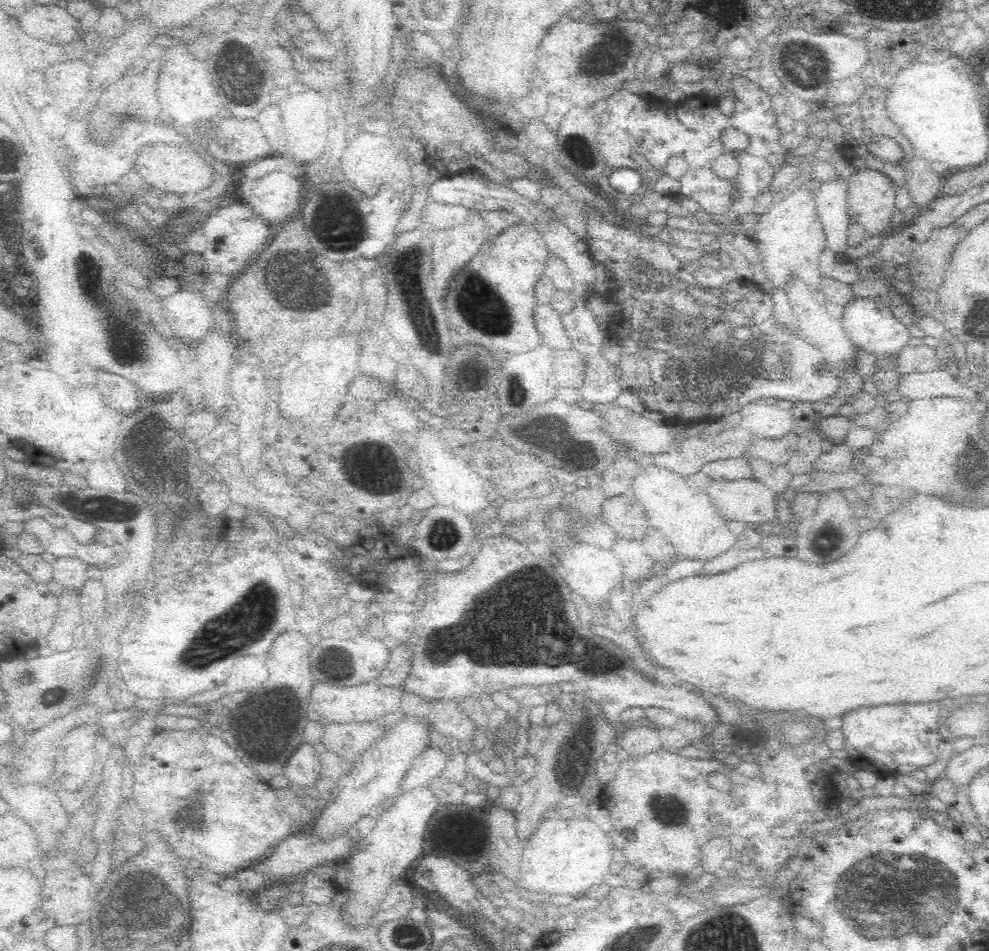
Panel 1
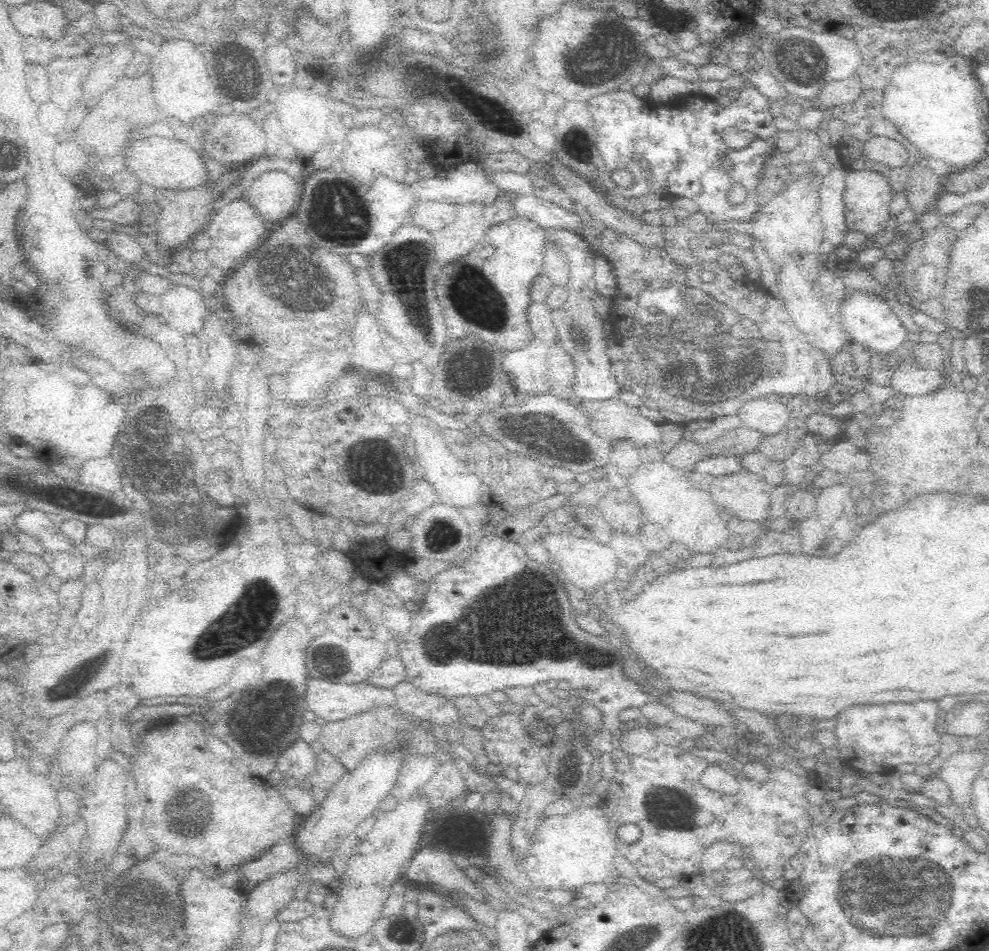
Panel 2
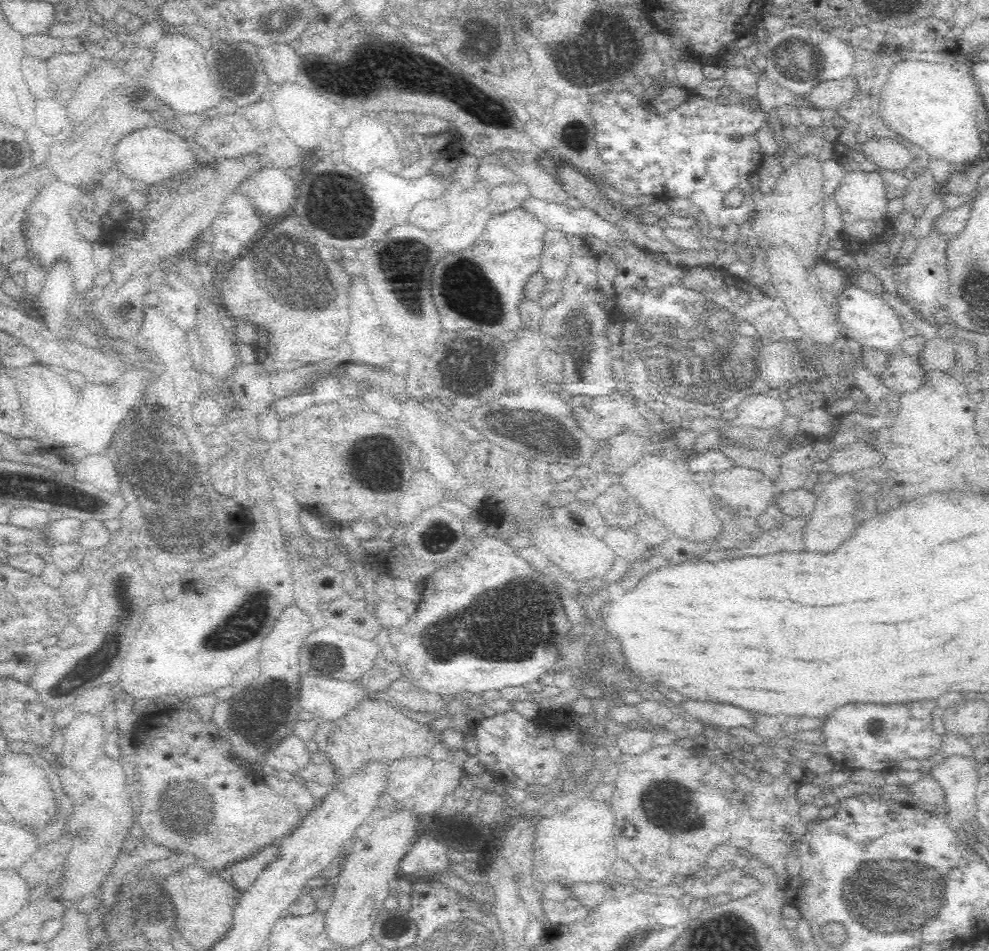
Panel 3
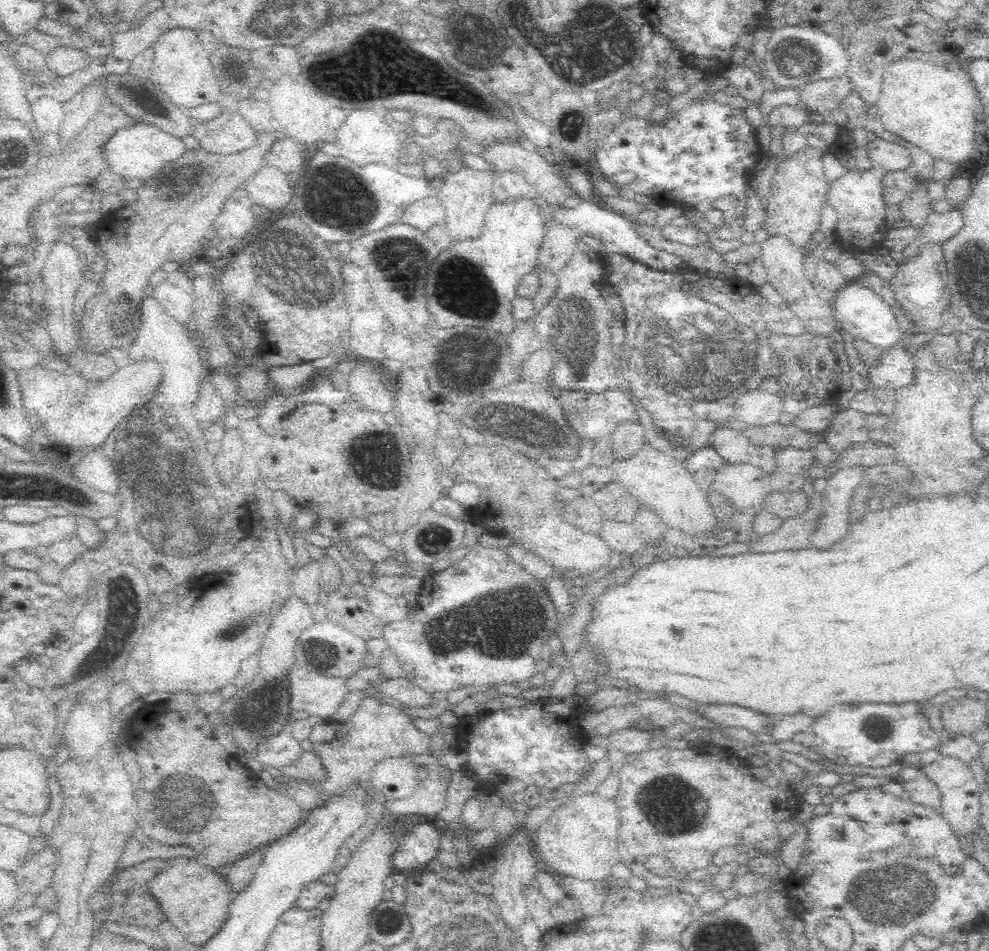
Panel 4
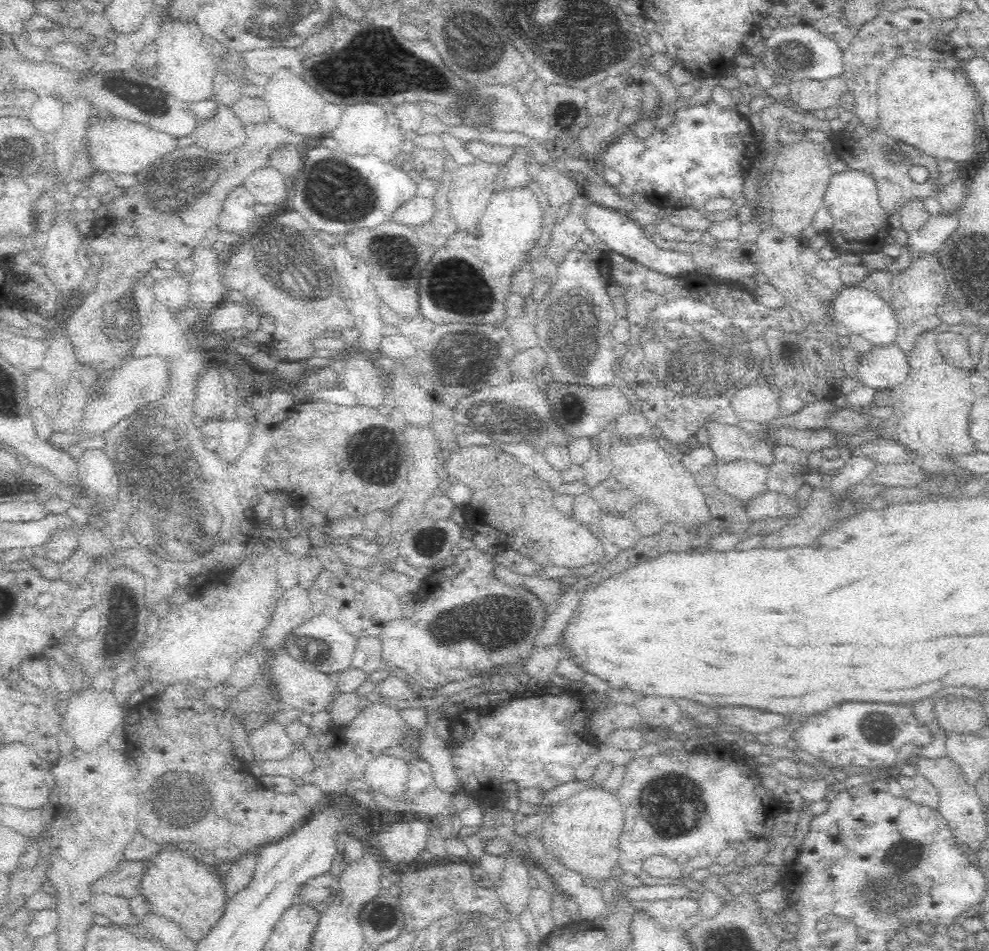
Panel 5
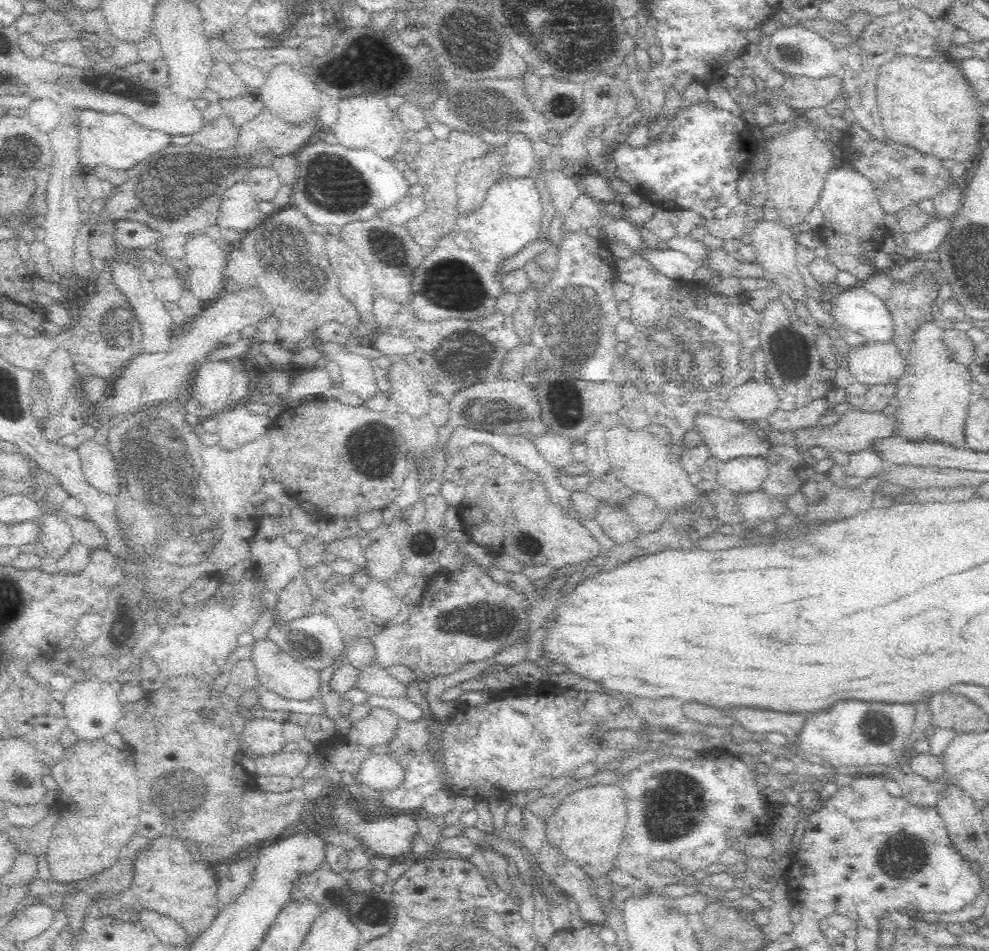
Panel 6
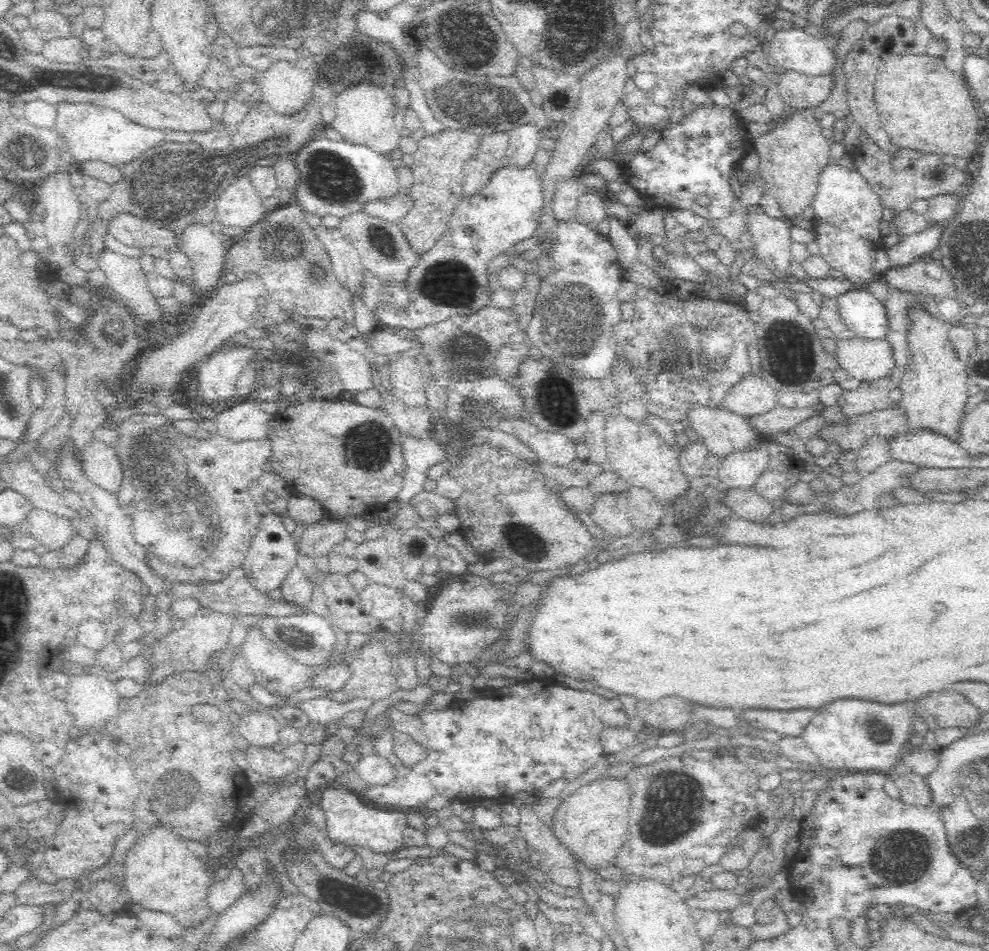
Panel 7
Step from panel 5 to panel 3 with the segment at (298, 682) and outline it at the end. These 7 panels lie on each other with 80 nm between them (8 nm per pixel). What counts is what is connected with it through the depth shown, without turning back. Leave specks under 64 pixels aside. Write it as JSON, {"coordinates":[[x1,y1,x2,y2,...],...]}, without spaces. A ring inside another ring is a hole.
{"coordinates":[[301,674,301,689,304,690,302,694,302,710,308,710,312,712,314,716,320,716,328,722,332,720,338,720,342,716,346,716,348,712,352,712,360,702,364,702,366,698,374,698,376,692,368,692,364,686,360,684,354,684,354,682,340,682,340,680,326,680,326,678,316,678,316,675]]}

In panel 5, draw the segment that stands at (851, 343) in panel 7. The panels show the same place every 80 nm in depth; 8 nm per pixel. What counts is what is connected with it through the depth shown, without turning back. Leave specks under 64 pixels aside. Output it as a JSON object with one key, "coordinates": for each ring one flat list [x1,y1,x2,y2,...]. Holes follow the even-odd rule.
{"coordinates":[[896,344,874,348,870,358,862,358,862,364,859,365,856,370,861,384,873,389,893,389,906,382,910,374,908,356]]}

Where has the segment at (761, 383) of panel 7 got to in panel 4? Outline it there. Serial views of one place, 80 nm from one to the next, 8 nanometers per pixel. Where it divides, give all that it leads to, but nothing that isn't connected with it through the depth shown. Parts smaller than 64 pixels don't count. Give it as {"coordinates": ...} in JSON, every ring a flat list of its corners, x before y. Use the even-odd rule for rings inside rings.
{"coordinates":[[751,390,736,402,736,412,748,426,778,424,784,412,783,400,778,394,765,390]]}

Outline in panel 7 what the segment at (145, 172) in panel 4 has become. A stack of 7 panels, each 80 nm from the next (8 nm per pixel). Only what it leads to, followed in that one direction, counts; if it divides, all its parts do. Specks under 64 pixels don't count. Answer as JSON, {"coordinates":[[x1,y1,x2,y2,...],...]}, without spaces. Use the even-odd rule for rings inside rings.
{"coordinates":[[60,106,58,126,64,126,66,136,70,138,72,156,76,162,86,160,100,160,108,166,124,166,132,162,134,158,142,156,150,148,156,148,164,142,162,130,148,130,144,126,138,126,130,120,126,120,120,112,114,110,102,110,96,106]]}

